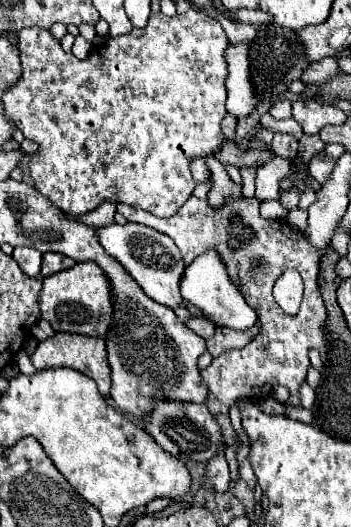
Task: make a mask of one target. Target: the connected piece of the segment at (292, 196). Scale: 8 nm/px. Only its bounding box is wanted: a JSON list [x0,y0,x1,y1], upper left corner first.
[279,190,299,210]

